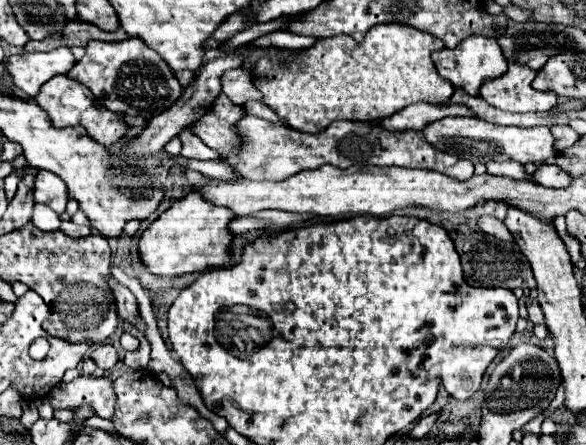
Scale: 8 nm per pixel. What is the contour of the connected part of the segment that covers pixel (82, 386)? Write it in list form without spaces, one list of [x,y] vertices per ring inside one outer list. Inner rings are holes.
[[[75,378],[73,382],[57,384],[49,392],[53,410],[75,410],[83,404],[91,404],[95,416],[113,418],[113,388],[107,378]]]

